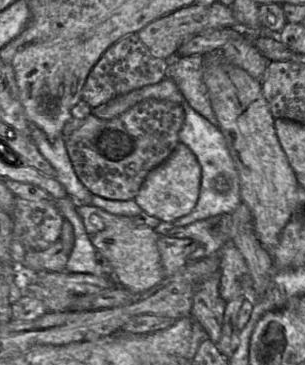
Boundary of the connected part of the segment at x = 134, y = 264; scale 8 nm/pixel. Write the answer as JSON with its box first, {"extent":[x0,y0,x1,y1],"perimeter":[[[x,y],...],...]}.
{"extent":[77,204,166,294],"perimeter":[[[78,204],[77,213],[93,246],[113,267],[116,285],[144,294],[166,279],[157,245],[159,235],[153,228],[137,226],[130,217],[113,215],[91,205]]]}

